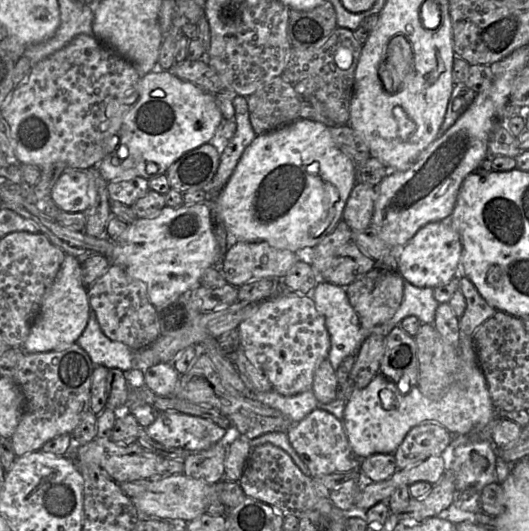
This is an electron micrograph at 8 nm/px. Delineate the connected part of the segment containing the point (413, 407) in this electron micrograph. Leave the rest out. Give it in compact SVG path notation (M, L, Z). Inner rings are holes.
M461 335L458 348L457 379L440 400L434 401L425 397L418 386L410 387L407 394L401 394L393 381L378 373L365 388L353 391L346 400L342 423L353 452L359 459L364 459L377 453L393 454L409 431L421 424L436 423L445 428L453 436L466 435L472 431L483 430L492 422L497 413L489 394L485 376L478 362L473 338Z

